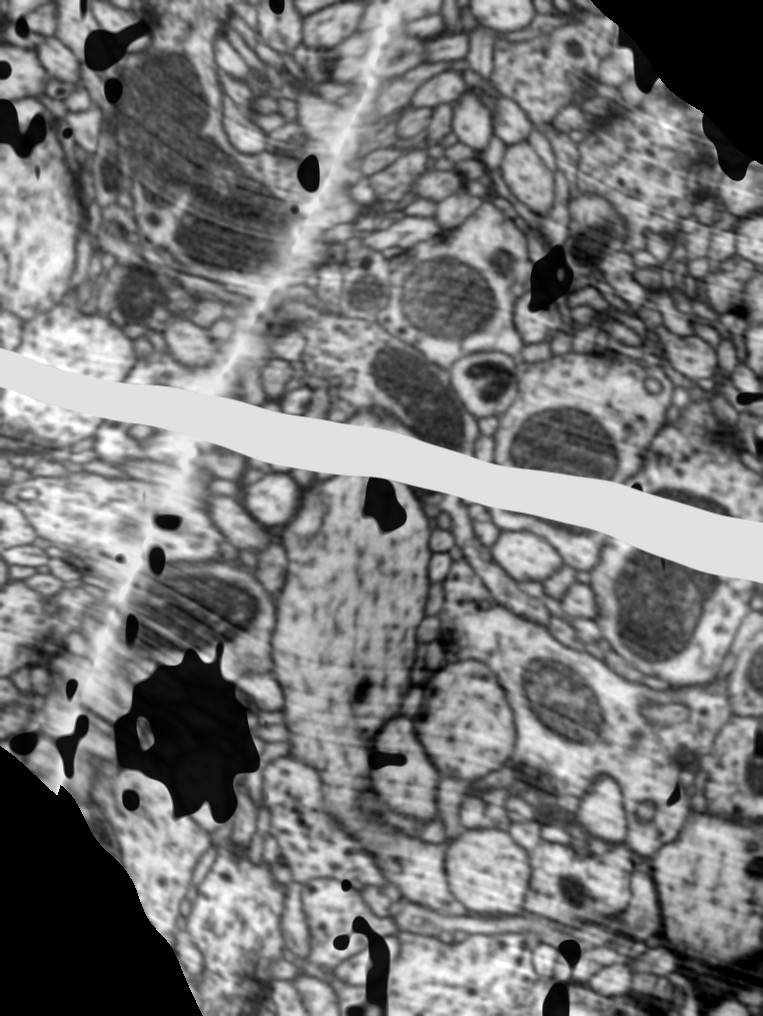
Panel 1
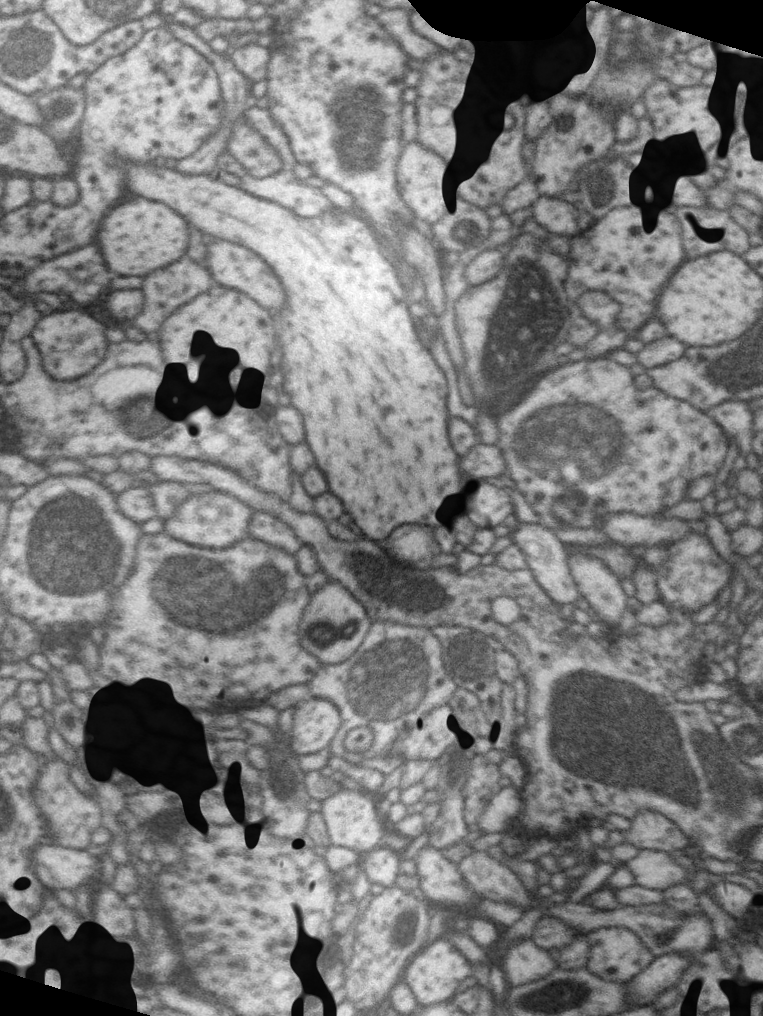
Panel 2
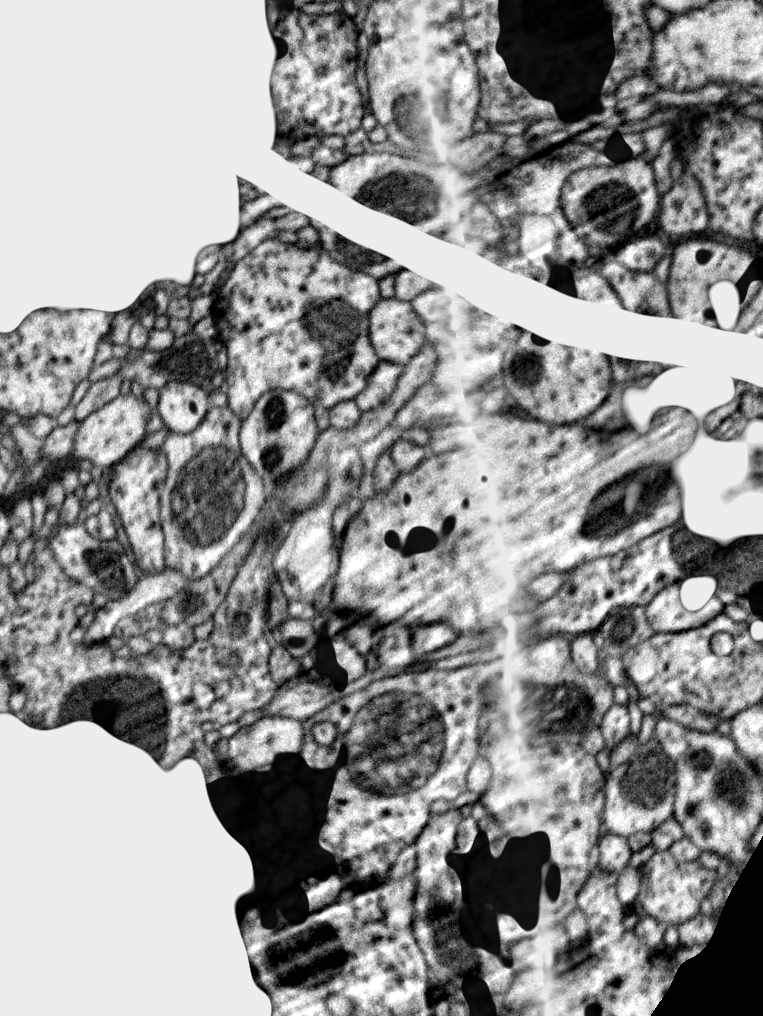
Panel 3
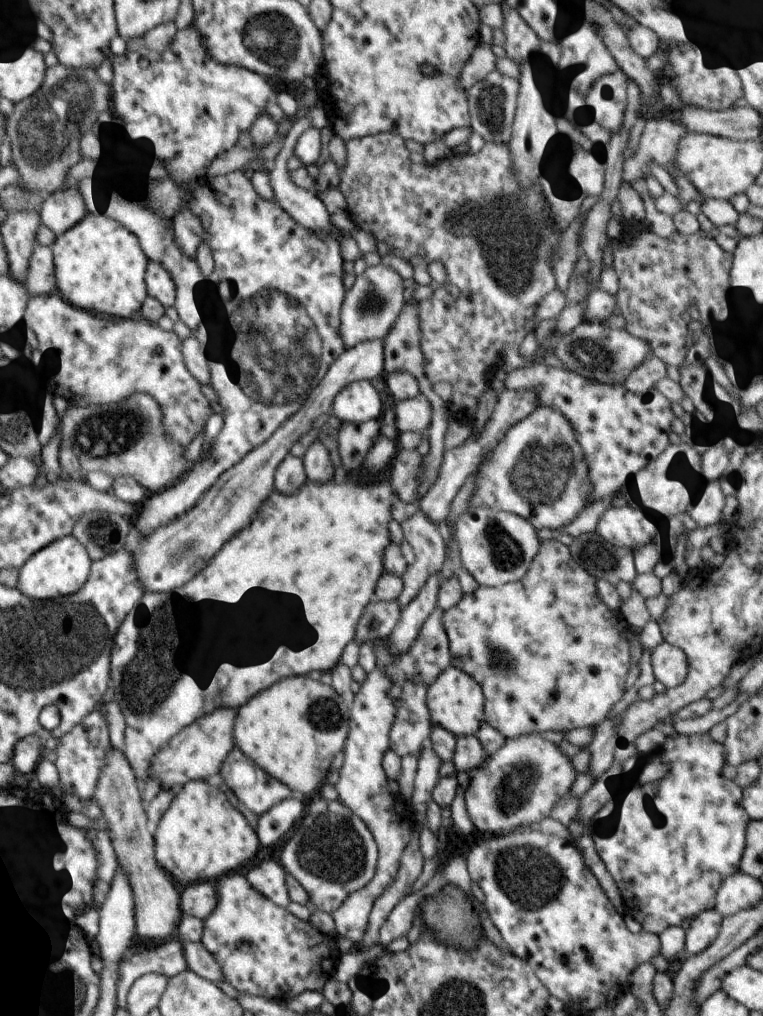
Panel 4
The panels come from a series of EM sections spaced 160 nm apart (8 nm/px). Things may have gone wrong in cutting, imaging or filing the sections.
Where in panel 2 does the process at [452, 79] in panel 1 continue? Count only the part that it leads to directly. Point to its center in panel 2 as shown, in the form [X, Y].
[489, 880]

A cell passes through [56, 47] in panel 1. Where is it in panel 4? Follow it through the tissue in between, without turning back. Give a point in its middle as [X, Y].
[523, 44]

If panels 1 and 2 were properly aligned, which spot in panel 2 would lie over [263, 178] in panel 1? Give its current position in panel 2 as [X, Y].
[622, 793]

